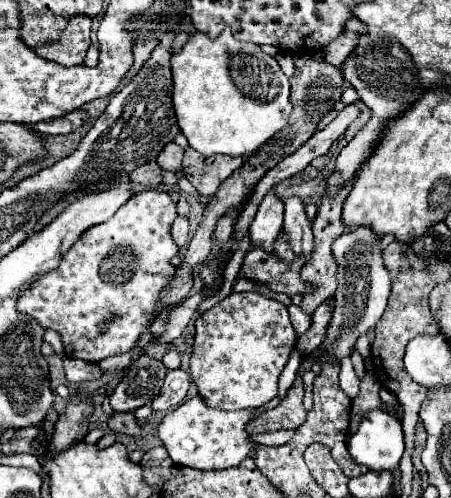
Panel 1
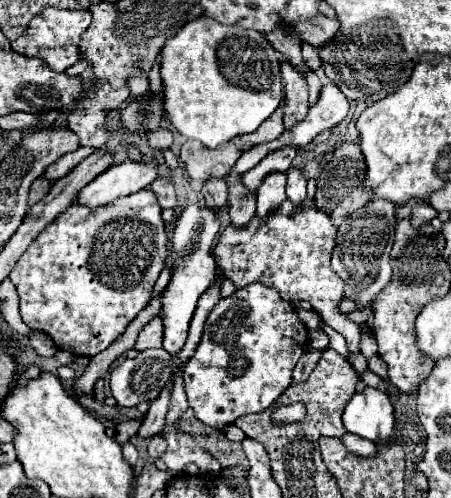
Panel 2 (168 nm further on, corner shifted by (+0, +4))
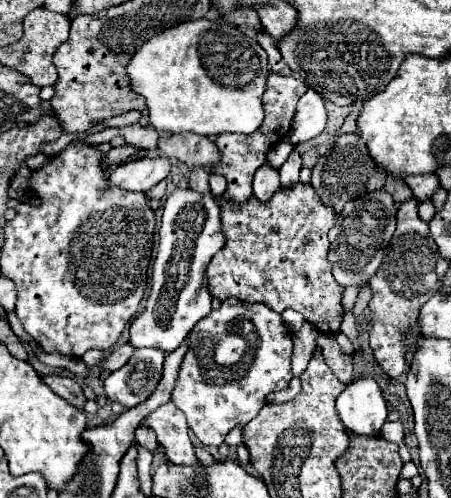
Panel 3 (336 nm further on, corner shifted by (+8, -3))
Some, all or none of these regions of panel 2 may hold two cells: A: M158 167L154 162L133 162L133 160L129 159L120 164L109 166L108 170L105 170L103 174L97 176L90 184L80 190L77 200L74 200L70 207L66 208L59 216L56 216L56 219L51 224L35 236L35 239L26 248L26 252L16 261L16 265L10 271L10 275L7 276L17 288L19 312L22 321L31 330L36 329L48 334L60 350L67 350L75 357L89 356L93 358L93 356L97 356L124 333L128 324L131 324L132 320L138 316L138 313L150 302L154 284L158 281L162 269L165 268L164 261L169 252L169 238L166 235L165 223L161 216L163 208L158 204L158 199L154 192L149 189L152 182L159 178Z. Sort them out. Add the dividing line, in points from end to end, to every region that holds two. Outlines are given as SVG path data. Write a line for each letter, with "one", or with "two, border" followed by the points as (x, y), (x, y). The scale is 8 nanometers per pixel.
A: two, border (148, 189), (139, 189), (93, 208), (76, 201)

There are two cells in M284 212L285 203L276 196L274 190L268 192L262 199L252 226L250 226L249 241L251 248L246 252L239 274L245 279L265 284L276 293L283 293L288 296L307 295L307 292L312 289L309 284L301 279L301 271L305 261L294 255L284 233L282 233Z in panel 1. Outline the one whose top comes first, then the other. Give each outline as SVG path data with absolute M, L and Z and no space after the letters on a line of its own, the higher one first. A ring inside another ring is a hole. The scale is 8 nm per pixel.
M274 190L262 199L249 231L250 247L261 247L267 253L273 253L275 244L283 230L285 203Z
M284 233L276 241L273 253L267 253L261 247L251 247L243 261L239 271L242 277L263 283L276 293L307 295L312 290L301 279L305 261L294 255Z

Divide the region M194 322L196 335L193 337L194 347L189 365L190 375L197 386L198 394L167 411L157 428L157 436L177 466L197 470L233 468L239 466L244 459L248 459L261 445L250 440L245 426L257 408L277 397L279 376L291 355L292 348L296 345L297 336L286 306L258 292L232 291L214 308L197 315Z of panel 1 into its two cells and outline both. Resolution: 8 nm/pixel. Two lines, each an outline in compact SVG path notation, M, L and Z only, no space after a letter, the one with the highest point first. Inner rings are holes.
M231 292L214 308L197 315L195 319L194 347L190 354L190 375L198 394L211 408L235 411L259 408L277 397L279 376L283 372L297 336L292 327L288 309L284 304L258 292Z
M199 394L183 401L181 405L167 411L157 428L165 450L172 462L177 466L195 468L197 470L224 470L239 466L250 454L254 454L261 444L250 440L245 426L257 408L225 411L211 408L205 404Z

